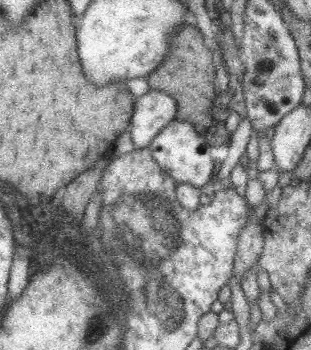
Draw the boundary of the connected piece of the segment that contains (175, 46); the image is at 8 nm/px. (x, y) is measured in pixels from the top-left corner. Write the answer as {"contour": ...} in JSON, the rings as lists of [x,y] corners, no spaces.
{"contour":[[[182,24],[170,37],[167,56],[147,76],[146,81],[150,90],[156,89],[168,94],[176,102],[174,120],[191,123],[194,129],[206,139],[210,146],[226,145],[227,134],[224,123],[216,122],[210,117],[208,109],[214,100],[217,90],[213,86],[214,66],[212,63],[213,49],[208,48],[202,40],[198,28],[190,24]]]}

